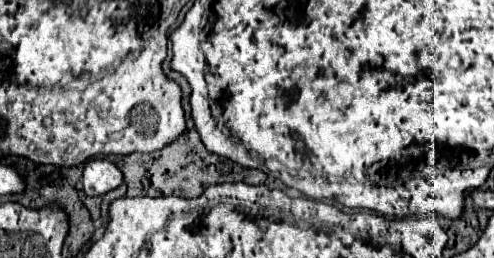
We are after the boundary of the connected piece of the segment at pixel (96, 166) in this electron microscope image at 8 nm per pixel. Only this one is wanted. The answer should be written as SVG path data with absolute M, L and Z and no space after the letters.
M92 159L84 167L84 191L86 195L106 195L122 183L122 171L108 159Z

